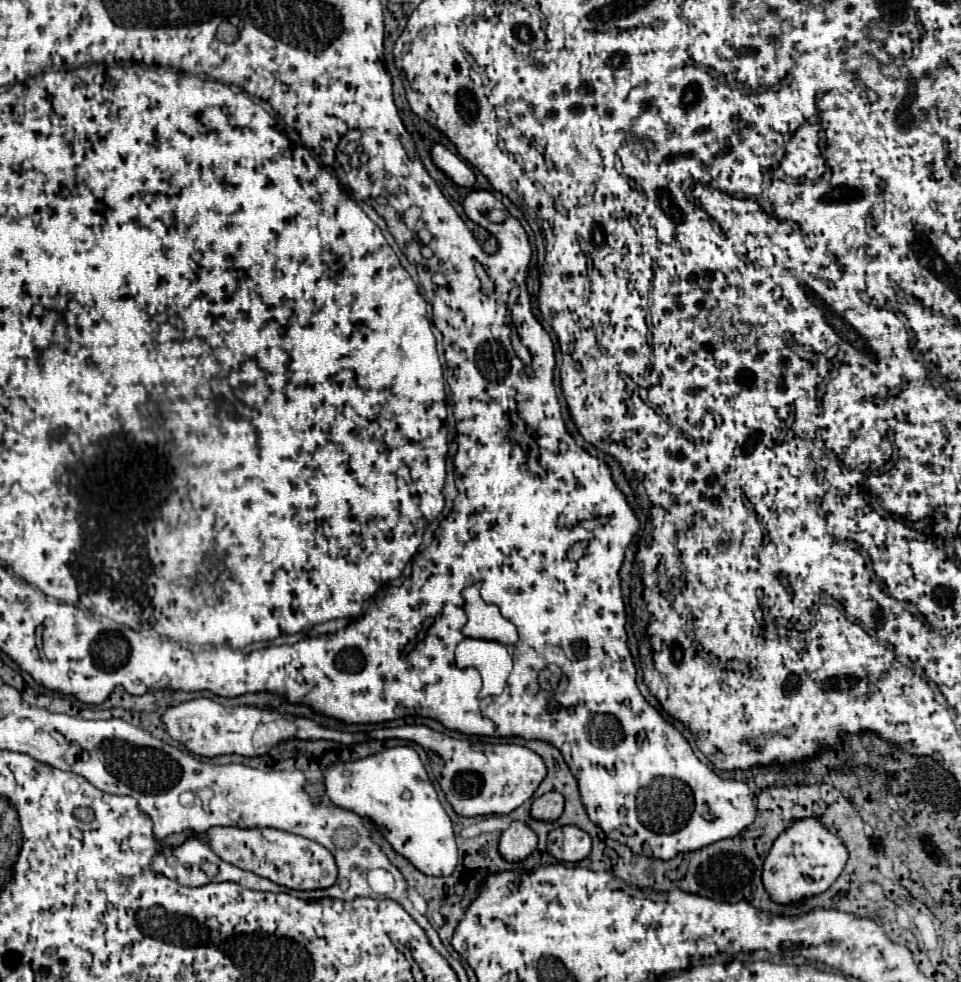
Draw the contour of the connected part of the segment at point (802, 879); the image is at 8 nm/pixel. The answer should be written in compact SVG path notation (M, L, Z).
M818 817L796 819L776 841L768 852L763 865L762 881L772 901L796 903L804 897L826 891L842 873L848 861L848 851L842 839L828 831Z

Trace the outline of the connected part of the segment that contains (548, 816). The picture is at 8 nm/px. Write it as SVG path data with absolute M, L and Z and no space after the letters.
M548 791L532 803L532 817L540 821L556 821L564 809L564 795L558 791Z

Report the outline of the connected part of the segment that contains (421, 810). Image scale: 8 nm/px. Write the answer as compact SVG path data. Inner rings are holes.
M392 747L366 759L332 765L324 771L326 795L342 809L360 815L380 831L392 849L424 875L450 875L458 863L452 821L438 801L428 773L412 747Z

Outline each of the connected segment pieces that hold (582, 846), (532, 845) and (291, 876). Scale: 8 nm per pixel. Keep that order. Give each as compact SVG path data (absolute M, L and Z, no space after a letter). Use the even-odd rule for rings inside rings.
M564 825L548 833L548 853L558 861L576 863L588 857L592 847L592 839L586 831L574 825Z
M512 821L500 837L500 855L506 861L520 861L536 849L536 833L522 821Z
M214 827L208 831L208 843L214 853L238 869L252 871L264 879L296 891L326 889L336 883L338 865L334 855L316 841L298 837L278 829L240 829L240 827Z

